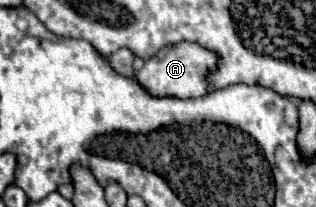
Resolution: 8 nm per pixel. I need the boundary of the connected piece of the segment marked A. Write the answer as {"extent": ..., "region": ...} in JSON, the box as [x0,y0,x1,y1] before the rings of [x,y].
{"extent":[135,42,219,98],"region":[[[177,42],[175,46],[163,46],[151,56],[141,70],[135,72],[139,84],[143,84],[155,96],[177,96],[177,98],[199,98],[209,90],[209,74],[219,68],[219,54],[207,50],[195,42]]]}

